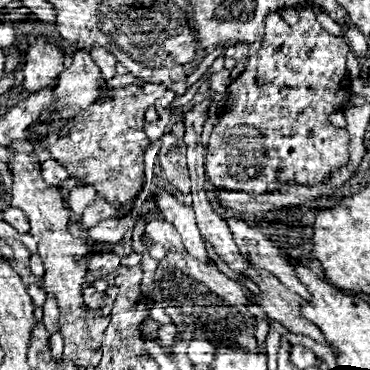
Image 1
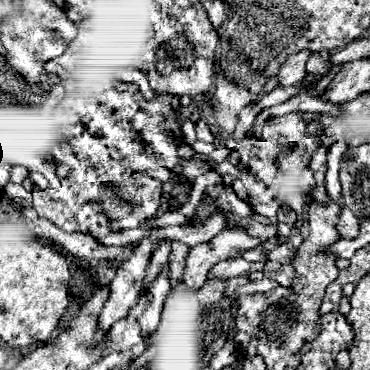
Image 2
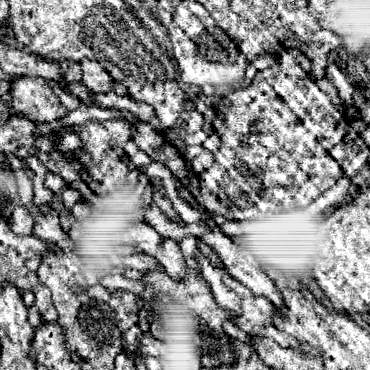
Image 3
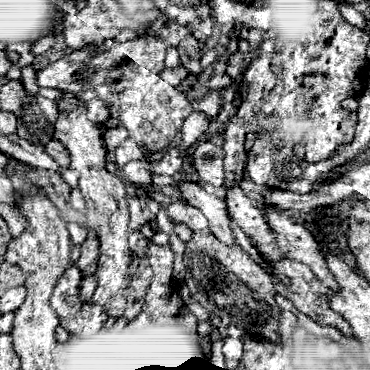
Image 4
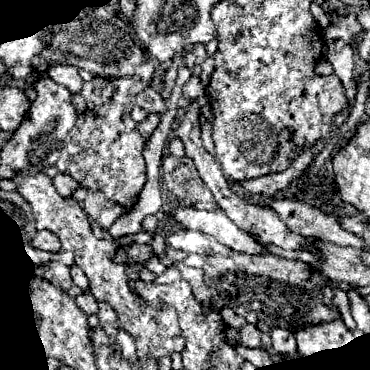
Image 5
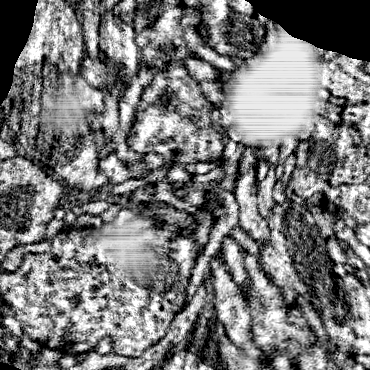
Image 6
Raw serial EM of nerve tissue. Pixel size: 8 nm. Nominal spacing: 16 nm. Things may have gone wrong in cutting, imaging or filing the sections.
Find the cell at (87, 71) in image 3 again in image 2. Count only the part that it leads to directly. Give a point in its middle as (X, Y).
(291, 72)

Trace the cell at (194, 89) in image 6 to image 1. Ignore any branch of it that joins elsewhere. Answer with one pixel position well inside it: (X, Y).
(106, 142)

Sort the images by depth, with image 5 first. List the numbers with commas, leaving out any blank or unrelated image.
5, 1, 4, 6, 2, 3

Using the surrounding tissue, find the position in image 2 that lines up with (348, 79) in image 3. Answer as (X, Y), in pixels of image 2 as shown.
(41, 102)

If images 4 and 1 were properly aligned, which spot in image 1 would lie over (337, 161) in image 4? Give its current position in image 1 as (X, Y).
(333, 185)

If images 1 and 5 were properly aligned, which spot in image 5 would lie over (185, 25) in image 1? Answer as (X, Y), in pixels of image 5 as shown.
(135, 46)

